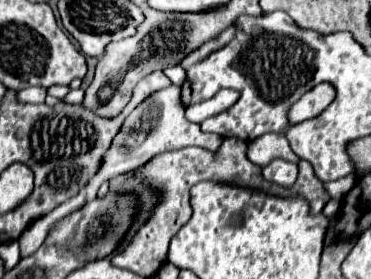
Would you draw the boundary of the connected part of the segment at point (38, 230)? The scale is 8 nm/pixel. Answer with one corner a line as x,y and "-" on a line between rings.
168,86
168,88
162,88
154,94
150,94
142,104
138,104
132,114
124,120
120,132
116,134
114,142
110,144
110,148
106,150
104,154
104,160
100,164
100,170
96,172
96,176
92,180
88,180
88,184
70,200
66,200
64,204
60,204
58,208
52,210
52,214
32,222
28,226
18,239
20,242
20,255
21,257
30,256
34,254
40,244
44,242
50,226
54,222
58,222
60,218
64,218
66,214
70,214
72,210
78,210
80,206
84,206
86,202
90,202
94,198
94,194
98,192
98,186
104,182
104,180
110,180
112,176
118,176
118,174
124,174
128,170
134,170
142,164
146,164
150,158
154,158
156,154
162,154
162,152
170,152
170,150
178,150
178,148
186,148
186,146
202,146
204,150
210,150
210,152
218,152
222,144
222,138
218,134
204,134
200,130
198,124
192,124
186,120
184,116
184,106
180,104
180,88
178,86

